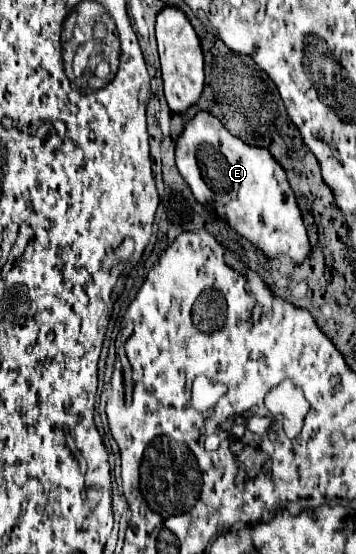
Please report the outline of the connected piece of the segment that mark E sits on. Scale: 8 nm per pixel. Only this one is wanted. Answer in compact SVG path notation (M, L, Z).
M199 111L179 133L175 159L195 199L199 203L221 203L223 217L227 213L227 223L265 255L287 255L293 263L303 263L309 257L311 245L295 195L287 183L283 167L265 147L243 143L229 133L219 117Z

